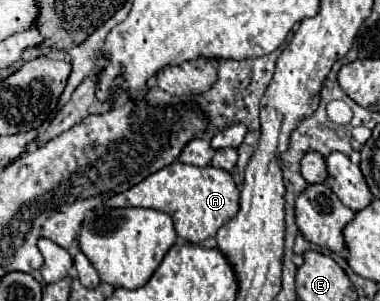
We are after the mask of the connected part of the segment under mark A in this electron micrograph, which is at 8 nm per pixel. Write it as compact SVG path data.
M180 161L164 167L162 171L146 177L142 183L134 185L126 193L114 195L108 199L106 207L150 207L156 211L164 211L172 217L178 237L190 243L202 243L208 237L214 237L216 231L226 225L238 213L240 193L232 175L224 169L208 167L194 167L184 165Z

